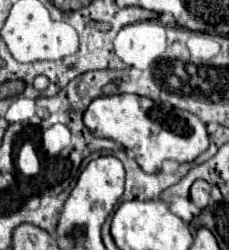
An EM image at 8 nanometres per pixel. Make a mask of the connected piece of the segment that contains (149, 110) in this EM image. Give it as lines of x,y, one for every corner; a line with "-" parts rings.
127,93
97,97
87,107
83,121
95,137
105,137
121,143
145,173
159,173
163,163
171,159
177,163
191,163
209,147
207,129
197,115
183,109
159,105
147,97

